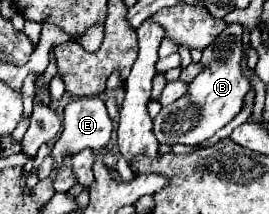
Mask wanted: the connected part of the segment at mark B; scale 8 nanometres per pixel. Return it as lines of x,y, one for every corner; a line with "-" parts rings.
229,24
221,38
203,50
201,62
205,68
189,84
187,94
169,106
163,106
161,112
153,118
153,134
161,144
197,146
199,142
209,140
241,112
243,98
251,88
249,80
243,78
241,72
241,38
243,28
239,24

